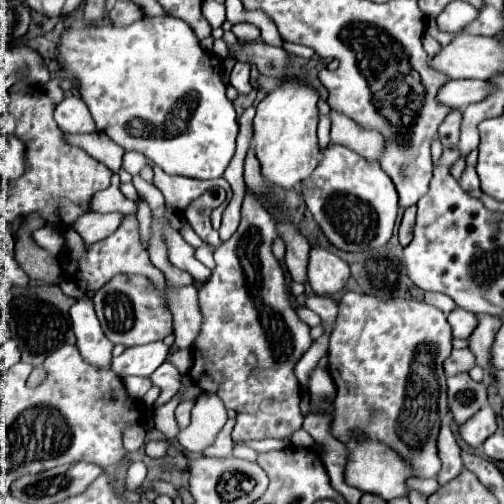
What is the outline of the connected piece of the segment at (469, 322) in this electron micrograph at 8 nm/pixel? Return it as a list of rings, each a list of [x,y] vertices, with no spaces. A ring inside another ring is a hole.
[[[455,307],[449,315],[447,315],[447,321],[453,329],[453,337],[459,337],[459,339],[467,339],[471,333],[473,333],[473,327],[477,325],[477,319],[473,313],[461,309],[461,307]]]

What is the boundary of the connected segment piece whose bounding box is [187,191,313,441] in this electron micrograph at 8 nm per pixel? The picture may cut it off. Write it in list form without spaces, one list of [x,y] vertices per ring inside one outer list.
[[[247,191],[237,231],[215,249],[217,267],[209,283],[197,285],[203,323],[193,343],[193,365],[187,375],[201,391],[217,395],[227,409],[237,411],[241,433],[233,433],[233,441],[257,437],[285,439],[303,425],[299,381],[293,367],[311,347],[313,339],[309,327],[293,309],[285,271],[271,253],[275,237],[277,231],[271,215]]]

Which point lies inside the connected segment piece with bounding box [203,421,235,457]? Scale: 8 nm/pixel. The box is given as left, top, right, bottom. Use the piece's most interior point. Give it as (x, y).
(222, 447)

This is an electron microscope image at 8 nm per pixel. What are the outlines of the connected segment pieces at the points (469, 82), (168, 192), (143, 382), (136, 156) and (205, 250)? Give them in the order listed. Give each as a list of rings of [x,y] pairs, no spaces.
[[[473,79],[447,81],[437,91],[437,103],[465,109],[469,103],[481,101],[485,95],[489,95],[489,91],[493,91],[493,85],[489,85],[487,81],[473,81]]]
[[[153,167],[153,185],[163,193],[165,203],[177,211],[185,211],[191,201],[201,197],[209,187],[223,187],[227,191],[227,201],[211,213],[211,225],[217,229],[221,223],[221,213],[229,203],[231,187],[225,179],[213,179],[213,181],[197,181],[197,179],[185,179],[181,175],[165,175],[161,167]]]
[[[130,376],[124,379],[125,387],[131,397],[142,399],[153,386],[149,377]]]
[[[129,151],[123,155],[123,169],[131,175],[137,175],[143,167],[147,165],[147,159],[141,157],[141,153],[135,153],[135,151]]]
[[[203,245],[203,247],[199,247],[199,249],[195,251],[195,257],[197,257],[203,265],[207,265],[209,269],[215,267],[215,263],[213,263],[213,247],[211,247],[211,245]]]

